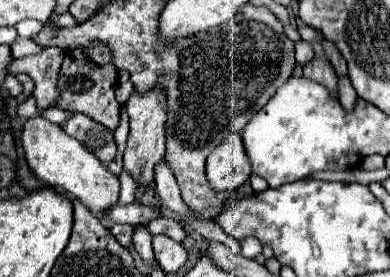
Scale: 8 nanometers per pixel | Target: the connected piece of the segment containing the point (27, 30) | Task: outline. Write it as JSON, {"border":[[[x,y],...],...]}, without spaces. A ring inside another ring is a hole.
{"border":[[[22,20],[16,24],[16,30],[18,30],[18,36],[36,36],[40,30],[42,30],[42,22],[38,20]]]}

